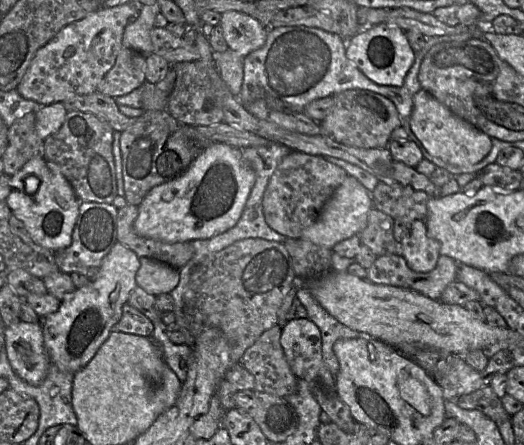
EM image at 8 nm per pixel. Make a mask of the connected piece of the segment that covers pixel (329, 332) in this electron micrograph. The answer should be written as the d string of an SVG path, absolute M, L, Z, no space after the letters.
M297 286L296 298L305 307L307 318L318 326L321 332L324 363L331 374L336 376L339 371L339 361L333 351L334 343L339 339L359 337L372 339L372 337L367 333L353 330L335 319L318 303L306 287Z

